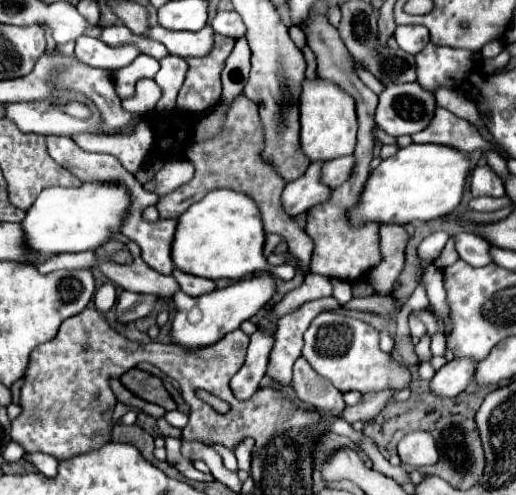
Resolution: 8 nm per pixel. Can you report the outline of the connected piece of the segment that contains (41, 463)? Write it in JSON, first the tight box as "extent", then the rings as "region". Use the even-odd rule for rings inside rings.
{"extent":[24,452,58,478],"region":[[[34,452],[34,454],[24,454],[24,458],[34,464],[38,468],[38,472],[42,472],[44,476],[48,478],[54,478],[56,476],[56,468],[58,468],[58,460],[50,458],[48,454],[42,454],[42,452]]]}

